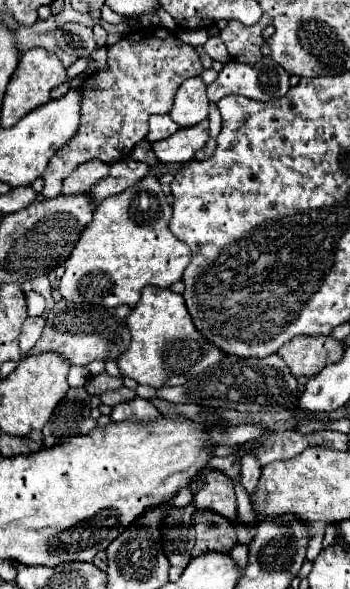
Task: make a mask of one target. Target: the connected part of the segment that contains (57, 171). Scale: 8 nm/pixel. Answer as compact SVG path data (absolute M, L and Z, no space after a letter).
M163 27L141 29L139 41L129 41L123 37L111 45L107 53L107 67L89 75L85 81L81 129L53 155L53 161L49 161L43 173L45 185L41 195L45 197L57 197L61 193L63 179L83 161L101 159L107 165L113 165L127 157L131 149L145 139L149 115L169 113L177 87L185 79L197 77L205 71L201 69L195 49Z

